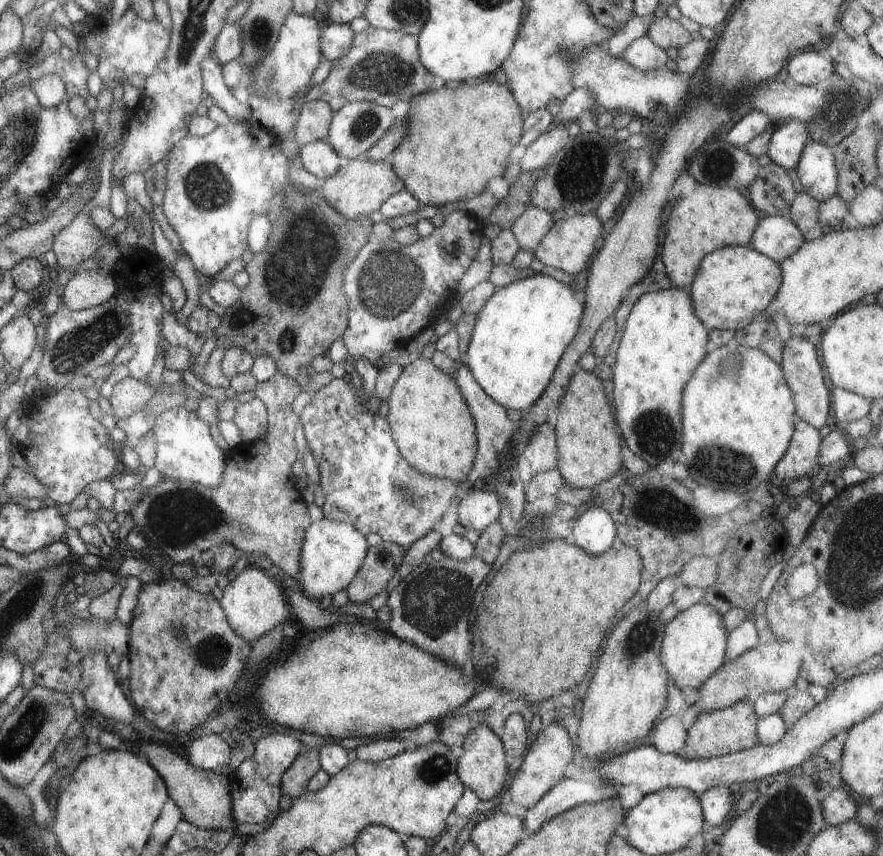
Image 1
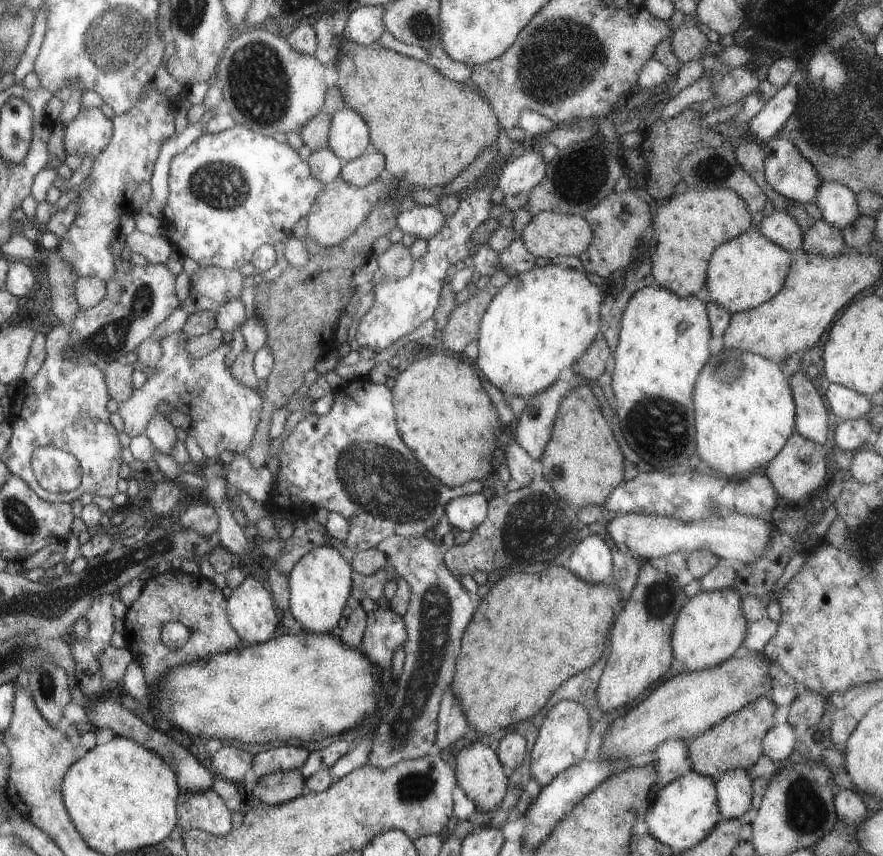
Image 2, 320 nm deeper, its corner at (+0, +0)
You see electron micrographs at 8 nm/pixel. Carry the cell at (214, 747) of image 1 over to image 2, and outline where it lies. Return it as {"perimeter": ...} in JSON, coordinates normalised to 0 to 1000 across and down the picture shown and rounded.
{"perimeter":[[[265,873],[248,874],[240,882],[237,890],[241,895],[241,900],[263,915],[275,910],[277,902],[284,897],[288,884],[285,881]]]}

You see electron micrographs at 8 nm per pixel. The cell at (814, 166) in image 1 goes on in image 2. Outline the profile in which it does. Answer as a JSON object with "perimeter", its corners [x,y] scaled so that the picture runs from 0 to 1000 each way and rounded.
{"perimeter":[[[931,210],[921,236],[928,245],[931,257],[937,259],[939,264],[945,264],[950,269],[965,263],[971,254],[975,251],[969,242],[968,225],[943,211]]]}

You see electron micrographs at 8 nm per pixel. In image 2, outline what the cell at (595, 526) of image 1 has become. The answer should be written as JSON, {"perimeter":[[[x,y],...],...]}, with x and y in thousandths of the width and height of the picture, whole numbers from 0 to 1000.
{"perimeter":[[[665,624],[651,636],[653,638],[638,661],[663,680],[687,681],[693,667],[692,637],[689,632],[676,624]]]}

